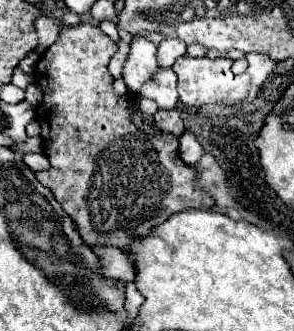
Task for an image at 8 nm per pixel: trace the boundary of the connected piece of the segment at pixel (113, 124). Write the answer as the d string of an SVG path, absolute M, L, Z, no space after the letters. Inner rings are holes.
M81 23L67 29L63 27L57 43L53 43L37 61L33 77L43 91L43 101L37 107L37 121L41 123L41 137L45 141L43 153L51 161L51 169L37 173L37 179L51 189L89 247L111 245L129 249L133 239L147 235L151 227L167 221L169 215L191 207L213 209L215 201L211 195L203 193L199 185L195 185L195 167L181 161L177 135L165 131L149 135L133 123L131 115L137 113L145 125L157 127L151 117L137 107L139 97L131 97L131 93L117 95L113 91L113 77L107 65L115 51L117 45L99 27Z

